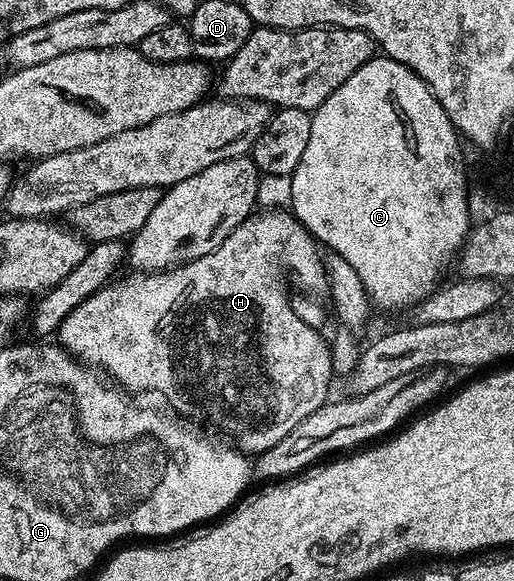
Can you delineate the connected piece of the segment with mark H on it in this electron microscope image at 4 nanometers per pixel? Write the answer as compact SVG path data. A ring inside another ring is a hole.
M255 211L204 258L164 272L130 274L134 276L105 284L63 318L56 333L57 343L74 359L101 370L123 389L131 393L159 392L179 408L179 413L199 408L218 420L241 451L263 452L276 446L284 434L296 430L331 395L330 376L335 371L327 339L296 316L290 305L291 293L286 293L289 272L306 288L321 289L325 285L326 265L323 253L318 251L318 241L293 212Z

